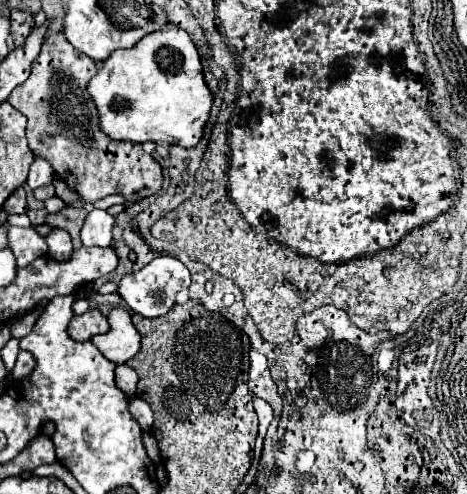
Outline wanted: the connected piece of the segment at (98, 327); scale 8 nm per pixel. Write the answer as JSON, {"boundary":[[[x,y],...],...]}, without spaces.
{"boundary":[[[89,308],[85,314],[75,316],[69,322],[69,336],[79,342],[91,340],[97,334],[107,334],[107,330],[109,330],[109,322],[99,308]]]}

